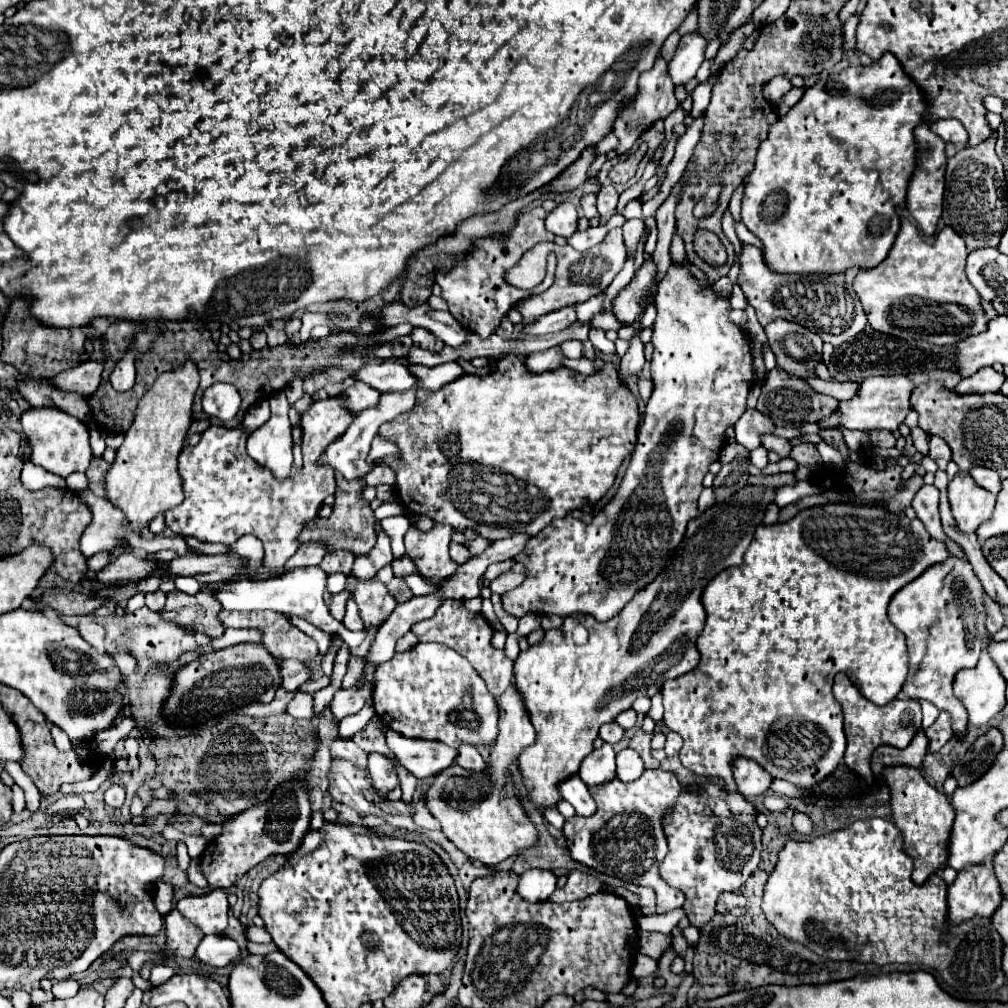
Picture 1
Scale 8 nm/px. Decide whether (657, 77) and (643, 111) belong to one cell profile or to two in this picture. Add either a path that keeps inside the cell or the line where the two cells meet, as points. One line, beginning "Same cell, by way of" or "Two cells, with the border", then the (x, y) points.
Same cell, by way of (651, 92)

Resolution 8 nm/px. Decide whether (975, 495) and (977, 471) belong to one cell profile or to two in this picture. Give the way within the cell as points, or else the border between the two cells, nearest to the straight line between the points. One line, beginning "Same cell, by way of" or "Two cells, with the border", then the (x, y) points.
Two cells, with the border (969, 473), (977, 485), (989, 490), (993, 495), (997, 495)

